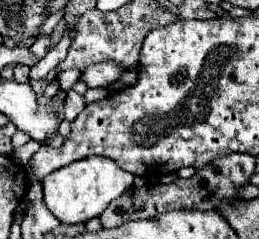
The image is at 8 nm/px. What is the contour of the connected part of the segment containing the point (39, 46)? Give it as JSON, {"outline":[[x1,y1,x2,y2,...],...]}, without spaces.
{"outline":[[41,35,41,37,37,37,35,43,31,45,31,53,41,59,41,57,49,51,49,47,51,47,51,35]]}

